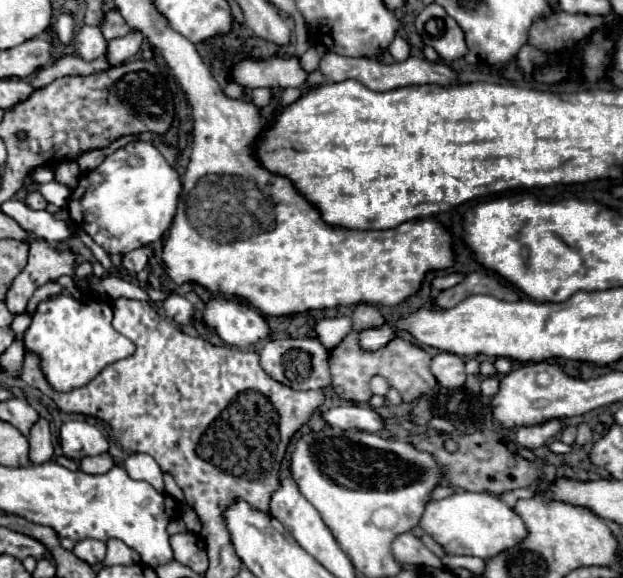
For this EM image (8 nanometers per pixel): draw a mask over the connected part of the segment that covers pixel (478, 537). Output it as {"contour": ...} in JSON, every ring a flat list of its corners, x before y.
{"contour":[[460,490,444,500,430,500,430,504,426,504,426,512,420,518,420,528,430,534,446,550,446,554,478,556,482,560,512,548,526,536,522,520,508,504,488,492,466,490]]}

